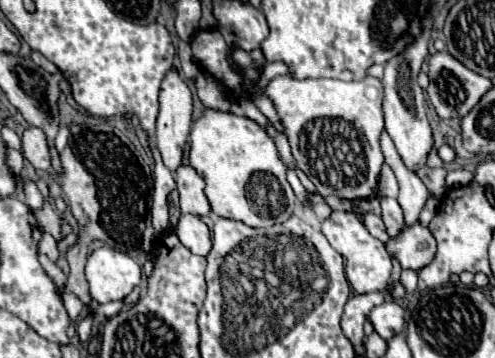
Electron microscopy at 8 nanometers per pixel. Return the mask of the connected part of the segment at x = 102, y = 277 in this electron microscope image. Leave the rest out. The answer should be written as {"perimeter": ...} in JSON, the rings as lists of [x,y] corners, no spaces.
{"perimeter":[[[97,248],[87,258],[85,276],[91,298],[105,304],[123,300],[141,282],[141,266],[119,250]]]}

